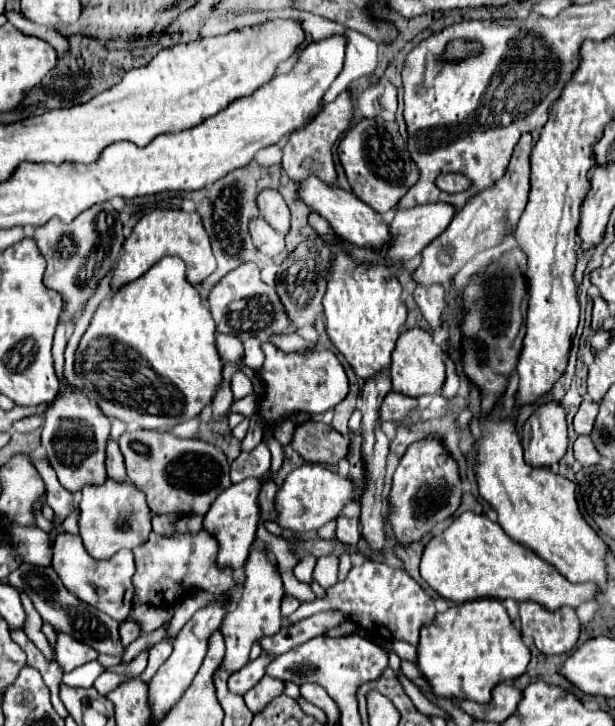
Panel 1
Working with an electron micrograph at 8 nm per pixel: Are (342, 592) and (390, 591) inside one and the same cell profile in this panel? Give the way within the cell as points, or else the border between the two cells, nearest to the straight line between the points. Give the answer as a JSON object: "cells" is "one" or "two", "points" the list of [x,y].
{"cells":"one","points":[[366,594]]}

